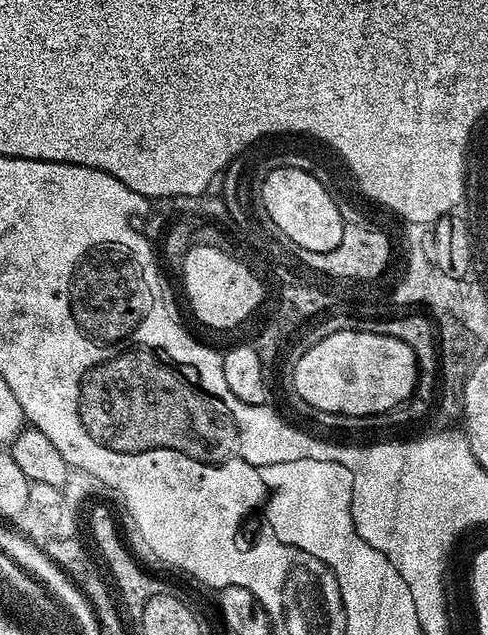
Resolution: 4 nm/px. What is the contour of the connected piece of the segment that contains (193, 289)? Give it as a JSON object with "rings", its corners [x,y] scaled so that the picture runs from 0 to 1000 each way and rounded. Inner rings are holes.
{"rings":[[[393,387],[373,403],[377,413],[377,463],[385,468],[385,482],[393,494],[418,513],[436,513],[443,520],[475,520],[492,513],[525,487],[535,487],[533,449],[516,444],[516,431],[500,425],[500,419],[486,419],[461,392],[447,387]]]}

